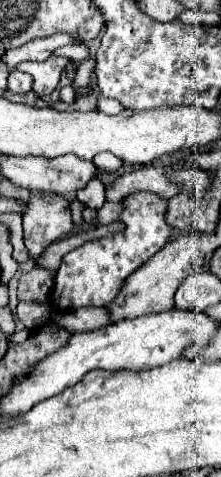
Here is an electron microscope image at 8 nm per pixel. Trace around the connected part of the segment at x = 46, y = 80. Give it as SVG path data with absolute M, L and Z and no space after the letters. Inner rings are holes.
M52 56L52 58L44 60L44 62L20 62L16 68L34 78L32 90L38 96L44 98L44 96L48 96L48 94L52 94L56 90L58 82L60 82L60 76L62 76L68 62L70 62L68 58Z

